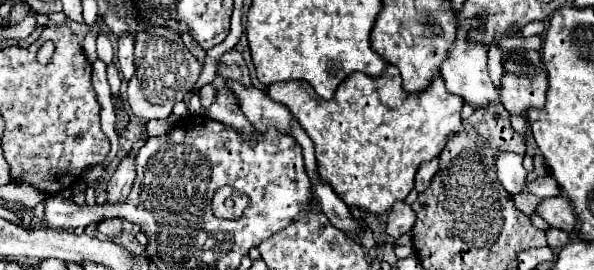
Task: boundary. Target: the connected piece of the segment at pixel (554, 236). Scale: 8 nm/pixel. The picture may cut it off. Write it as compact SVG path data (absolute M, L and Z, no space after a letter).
M548 229L546 231L546 237L548 237L548 245L552 247L552 249L556 249L556 247L564 247L566 243L568 243L568 233L564 233L564 231L560 231L560 229Z

